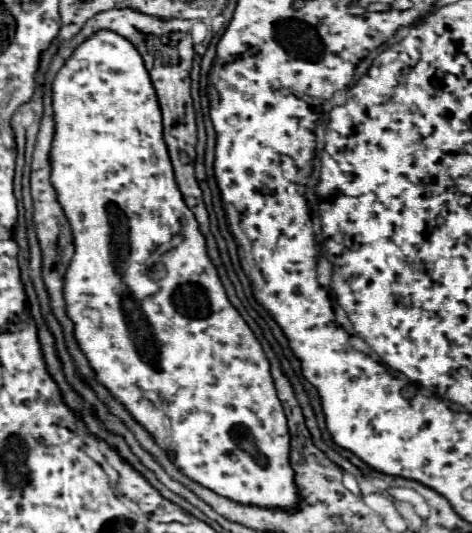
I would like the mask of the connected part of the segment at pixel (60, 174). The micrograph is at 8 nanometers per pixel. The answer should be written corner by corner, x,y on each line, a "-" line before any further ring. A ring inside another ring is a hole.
97,31
91,39
87,39
77,47
71,59
57,73
53,81
53,111
55,111
55,137
51,149
51,169
53,169
51,181
75,237
73,239
75,255
65,273
65,301
67,301
67,313
75,323
75,339
79,341
79,347
83,349
91,367
95,369
97,379
111,391
115,399
119,399
127,407
127,411
155,437
155,441
171,453
173,463
189,479
237,503
293,509
297,503
297,487
293,483
293,469
289,465
289,429
287,429
287,419
281,401
277,399
273,387
269,361
261,349
261,343
249,329
249,325
229,303
223,283
217,275
217,269
207,257
205,237
199,231
195,215
187,209
177,189
167,147
163,143
160,106
149,73
137,49
127,39
123,39
113,31
-
155,265
163,265
165,273
163,275
153,273

